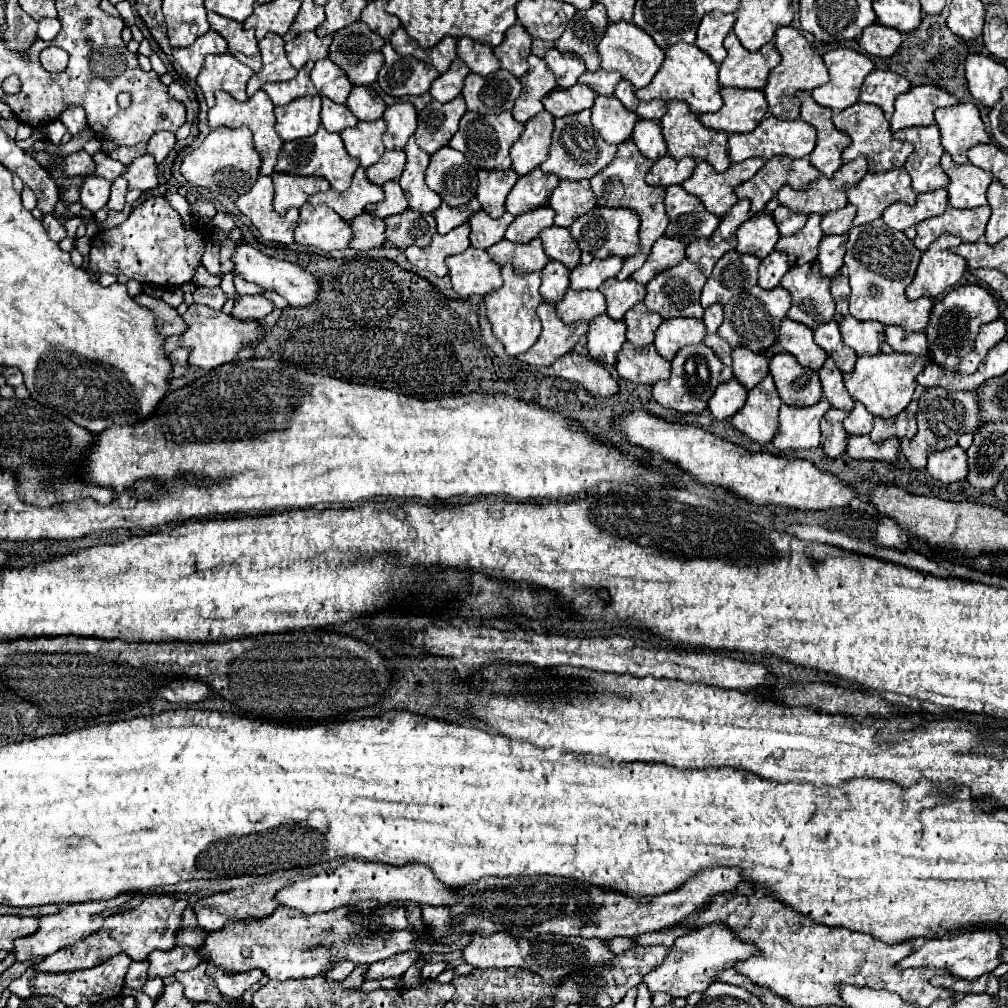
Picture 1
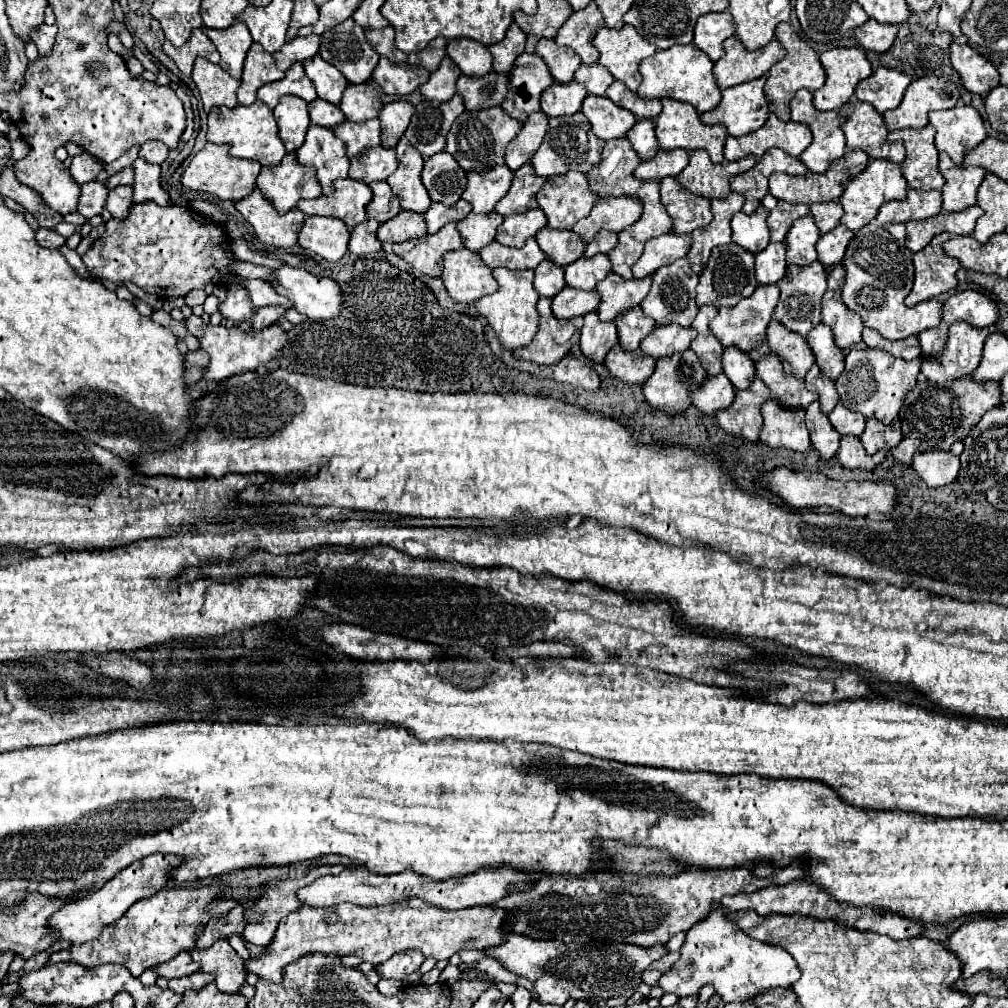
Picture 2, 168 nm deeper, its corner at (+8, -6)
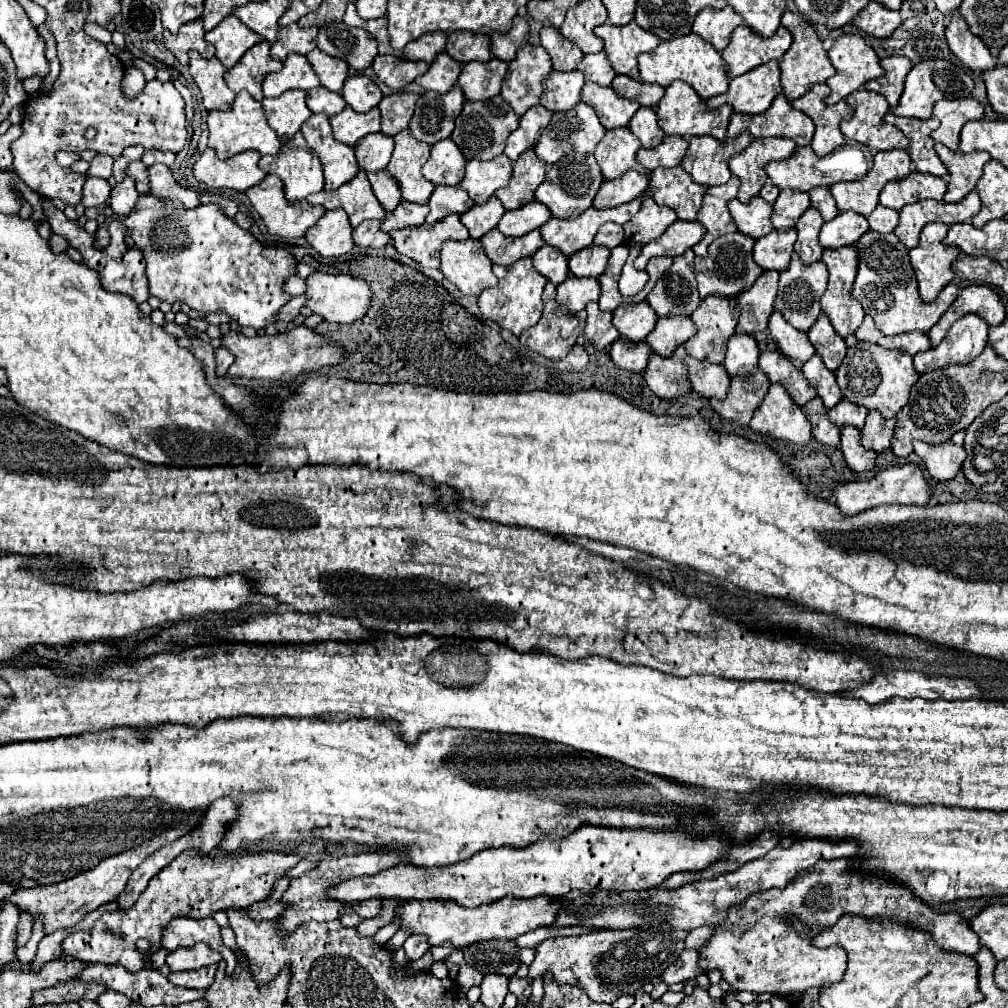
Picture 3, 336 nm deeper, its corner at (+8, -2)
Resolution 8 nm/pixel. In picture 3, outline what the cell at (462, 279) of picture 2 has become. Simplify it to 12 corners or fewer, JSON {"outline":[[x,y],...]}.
{"outline":[[479,240],[445,242],[441,272],[479,296],[497,278]]}

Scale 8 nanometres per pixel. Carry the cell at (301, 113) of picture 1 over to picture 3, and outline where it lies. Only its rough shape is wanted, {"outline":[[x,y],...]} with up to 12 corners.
{"outline":[[303,90],[263,98],[281,144],[311,116]]}

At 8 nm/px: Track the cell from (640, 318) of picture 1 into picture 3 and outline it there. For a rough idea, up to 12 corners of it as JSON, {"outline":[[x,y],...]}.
{"outline":[[647,302],[613,312],[619,334],[641,342],[657,322]]}

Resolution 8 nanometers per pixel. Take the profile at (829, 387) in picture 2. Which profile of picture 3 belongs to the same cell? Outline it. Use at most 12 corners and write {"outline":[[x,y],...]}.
{"outline":[[817,354],[801,370],[825,408],[841,400],[835,374]]}

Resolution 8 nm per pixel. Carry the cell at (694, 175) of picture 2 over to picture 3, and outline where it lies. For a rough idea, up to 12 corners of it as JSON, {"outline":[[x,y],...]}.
{"outline":[[751,134],[719,142],[695,136],[681,162],[697,184],[731,178],[729,158],[753,142]]}

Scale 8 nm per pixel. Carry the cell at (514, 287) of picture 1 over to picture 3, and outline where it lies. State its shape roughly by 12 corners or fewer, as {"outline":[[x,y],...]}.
{"outline":[[531,258],[495,264],[479,310],[519,336],[539,322],[547,280]]}

